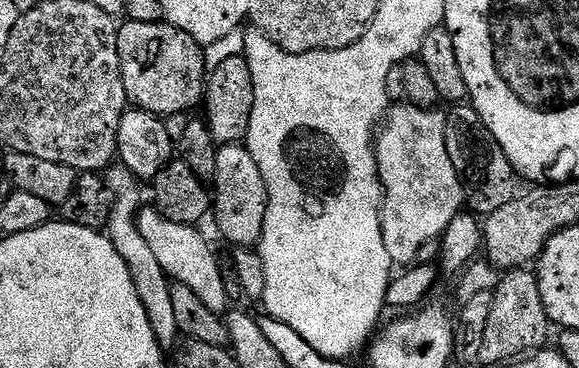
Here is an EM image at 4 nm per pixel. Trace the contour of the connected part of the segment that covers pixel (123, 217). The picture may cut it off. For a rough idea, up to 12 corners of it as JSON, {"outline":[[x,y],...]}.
{"outline":[[121,166],[104,179],[114,199],[112,246],[136,282],[163,349],[180,333],[172,281],[138,229],[143,185]]}

